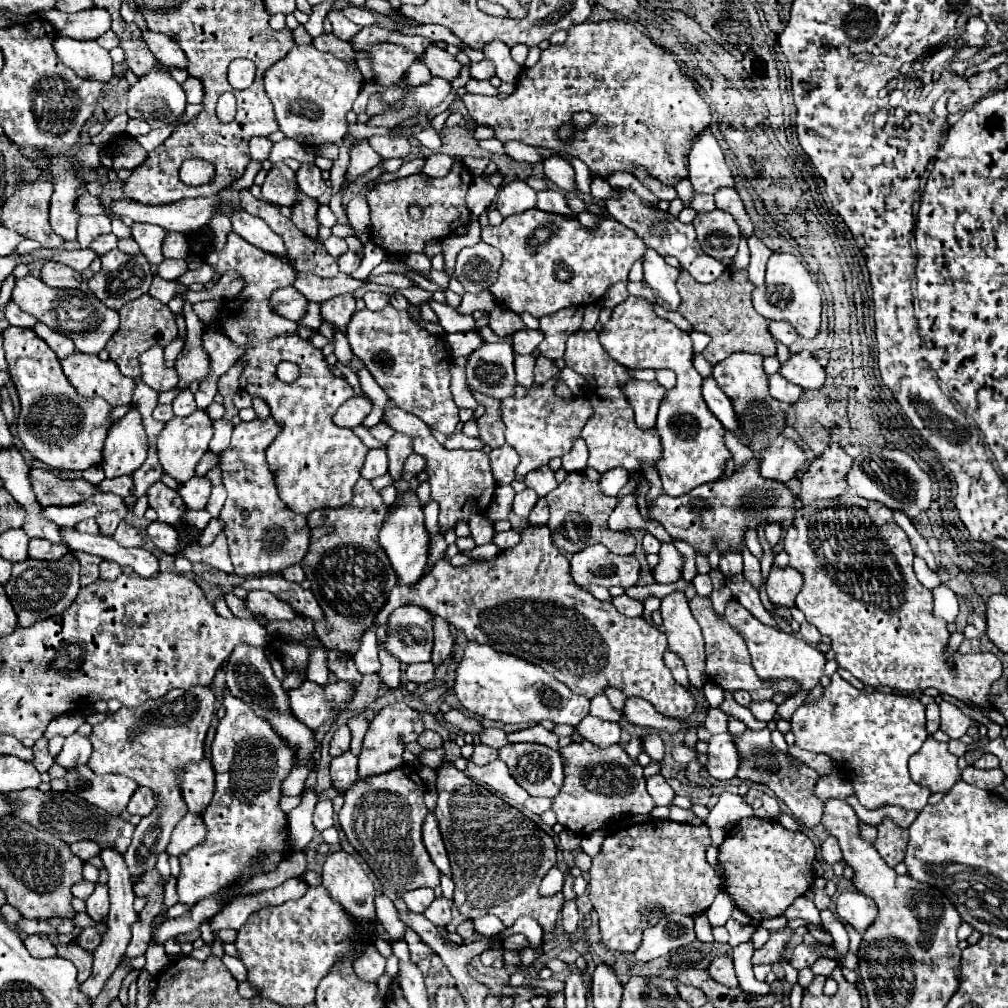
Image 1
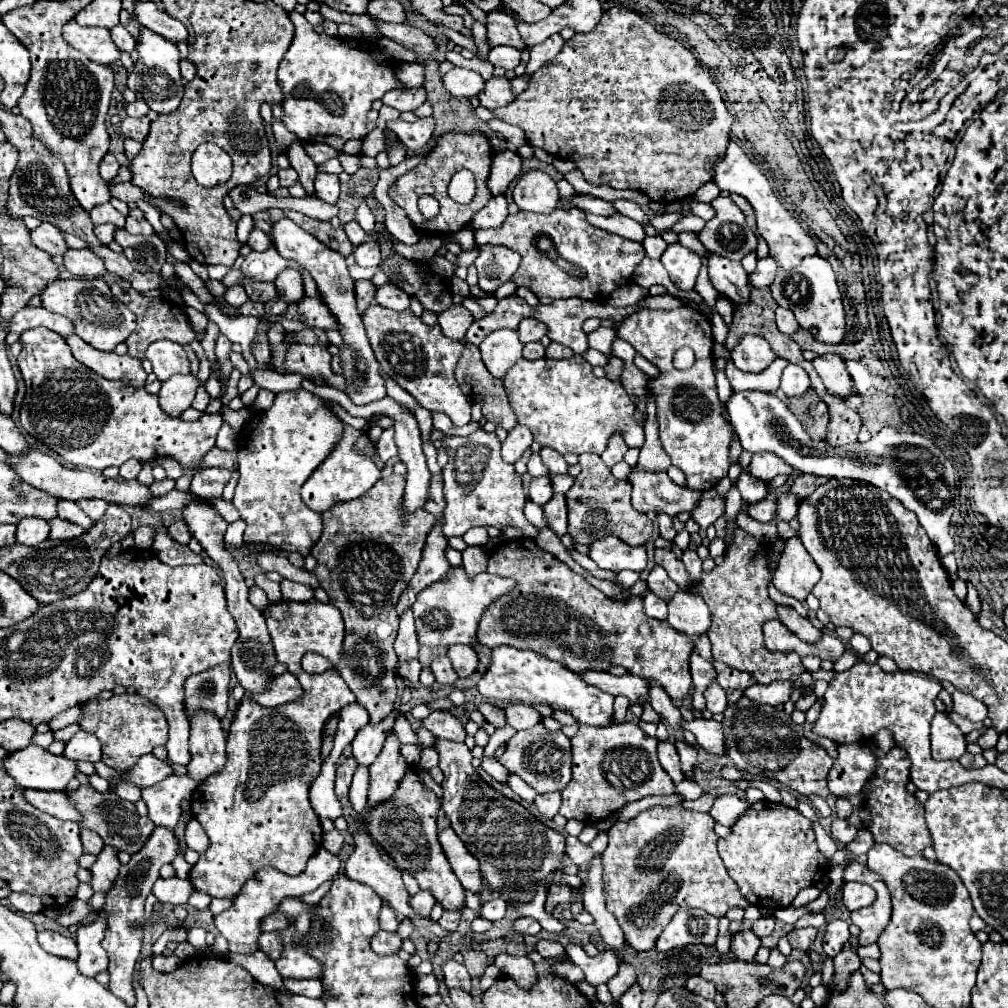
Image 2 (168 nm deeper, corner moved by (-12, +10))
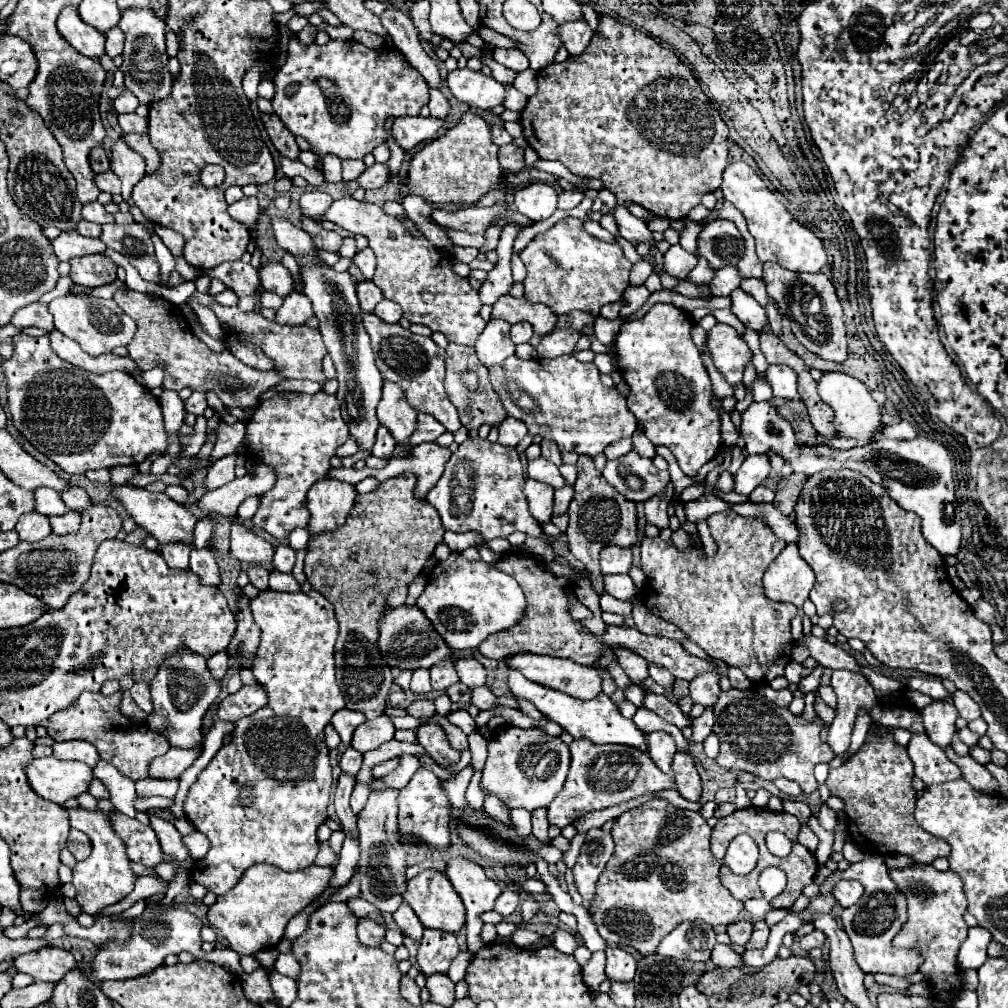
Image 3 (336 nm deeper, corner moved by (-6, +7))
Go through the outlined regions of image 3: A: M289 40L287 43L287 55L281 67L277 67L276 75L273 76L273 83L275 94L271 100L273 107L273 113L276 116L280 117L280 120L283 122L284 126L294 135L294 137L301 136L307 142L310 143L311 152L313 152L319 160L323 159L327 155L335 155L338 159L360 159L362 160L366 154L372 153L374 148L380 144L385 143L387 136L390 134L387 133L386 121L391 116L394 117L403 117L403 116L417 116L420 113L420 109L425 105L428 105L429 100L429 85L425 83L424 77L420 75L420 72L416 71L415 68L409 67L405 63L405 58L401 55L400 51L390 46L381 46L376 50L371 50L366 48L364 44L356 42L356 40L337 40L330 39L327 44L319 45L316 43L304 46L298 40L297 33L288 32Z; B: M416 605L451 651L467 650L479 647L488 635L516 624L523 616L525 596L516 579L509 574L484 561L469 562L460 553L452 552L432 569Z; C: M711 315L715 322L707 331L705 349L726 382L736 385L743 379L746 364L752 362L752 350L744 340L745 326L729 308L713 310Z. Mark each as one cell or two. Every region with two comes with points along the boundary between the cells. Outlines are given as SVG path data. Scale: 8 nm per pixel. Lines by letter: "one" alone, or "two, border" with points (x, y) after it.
A: one
B: one
C: two, border (715, 322), (731, 325), (743, 338)

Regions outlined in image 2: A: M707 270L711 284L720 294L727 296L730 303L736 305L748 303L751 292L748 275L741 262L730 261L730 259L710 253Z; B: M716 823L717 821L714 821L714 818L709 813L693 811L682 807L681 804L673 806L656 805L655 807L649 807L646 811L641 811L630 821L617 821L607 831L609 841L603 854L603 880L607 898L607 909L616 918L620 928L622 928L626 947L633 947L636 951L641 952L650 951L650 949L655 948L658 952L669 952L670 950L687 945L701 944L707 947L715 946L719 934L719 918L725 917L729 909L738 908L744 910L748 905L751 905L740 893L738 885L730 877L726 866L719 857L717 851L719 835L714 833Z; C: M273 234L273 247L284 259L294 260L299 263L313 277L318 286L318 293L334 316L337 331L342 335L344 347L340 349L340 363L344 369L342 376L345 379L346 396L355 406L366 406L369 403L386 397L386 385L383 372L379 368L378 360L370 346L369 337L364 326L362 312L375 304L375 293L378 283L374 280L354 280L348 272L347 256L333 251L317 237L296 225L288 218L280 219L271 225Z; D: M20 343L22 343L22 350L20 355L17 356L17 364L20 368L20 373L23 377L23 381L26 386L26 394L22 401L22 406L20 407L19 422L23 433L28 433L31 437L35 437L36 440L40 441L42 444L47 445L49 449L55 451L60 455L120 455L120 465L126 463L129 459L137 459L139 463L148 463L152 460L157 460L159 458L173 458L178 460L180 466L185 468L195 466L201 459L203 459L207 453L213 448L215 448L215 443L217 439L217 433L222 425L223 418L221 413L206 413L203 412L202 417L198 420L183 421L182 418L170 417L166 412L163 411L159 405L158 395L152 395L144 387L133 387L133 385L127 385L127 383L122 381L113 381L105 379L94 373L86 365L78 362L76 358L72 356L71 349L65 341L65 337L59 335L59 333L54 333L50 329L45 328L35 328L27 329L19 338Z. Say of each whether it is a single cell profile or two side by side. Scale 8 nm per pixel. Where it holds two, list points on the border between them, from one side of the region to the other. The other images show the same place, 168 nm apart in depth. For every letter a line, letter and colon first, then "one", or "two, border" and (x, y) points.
A: one
B: two, border (719, 917), (701, 908), (679, 910), (659, 933), (654, 945), (655, 947)
C: two, border (355, 281), (354, 295), (356, 308), (360, 314)
D: one

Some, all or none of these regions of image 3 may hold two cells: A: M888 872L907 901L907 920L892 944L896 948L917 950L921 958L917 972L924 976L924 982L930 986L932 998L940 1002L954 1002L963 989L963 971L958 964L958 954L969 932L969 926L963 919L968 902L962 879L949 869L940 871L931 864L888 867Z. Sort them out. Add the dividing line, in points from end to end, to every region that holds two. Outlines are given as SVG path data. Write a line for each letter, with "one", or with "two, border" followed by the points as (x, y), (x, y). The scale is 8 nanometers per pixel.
A: one

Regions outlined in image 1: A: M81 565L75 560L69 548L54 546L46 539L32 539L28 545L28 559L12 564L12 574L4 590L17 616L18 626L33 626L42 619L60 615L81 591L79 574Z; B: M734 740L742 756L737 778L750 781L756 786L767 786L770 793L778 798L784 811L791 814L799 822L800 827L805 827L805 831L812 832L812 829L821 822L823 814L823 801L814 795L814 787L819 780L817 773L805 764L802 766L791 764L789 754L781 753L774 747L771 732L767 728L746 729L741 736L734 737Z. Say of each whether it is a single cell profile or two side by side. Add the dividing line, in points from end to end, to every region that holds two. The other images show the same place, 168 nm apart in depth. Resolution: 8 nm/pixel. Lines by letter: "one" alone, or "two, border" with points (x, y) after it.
A: two, border (70, 551), (57, 561), (40, 561), (36, 558), (28, 558)
B: one

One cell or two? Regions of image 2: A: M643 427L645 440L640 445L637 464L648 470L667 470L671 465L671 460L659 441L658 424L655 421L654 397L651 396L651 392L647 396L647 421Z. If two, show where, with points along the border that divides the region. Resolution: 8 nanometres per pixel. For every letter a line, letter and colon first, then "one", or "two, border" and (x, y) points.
A: one

